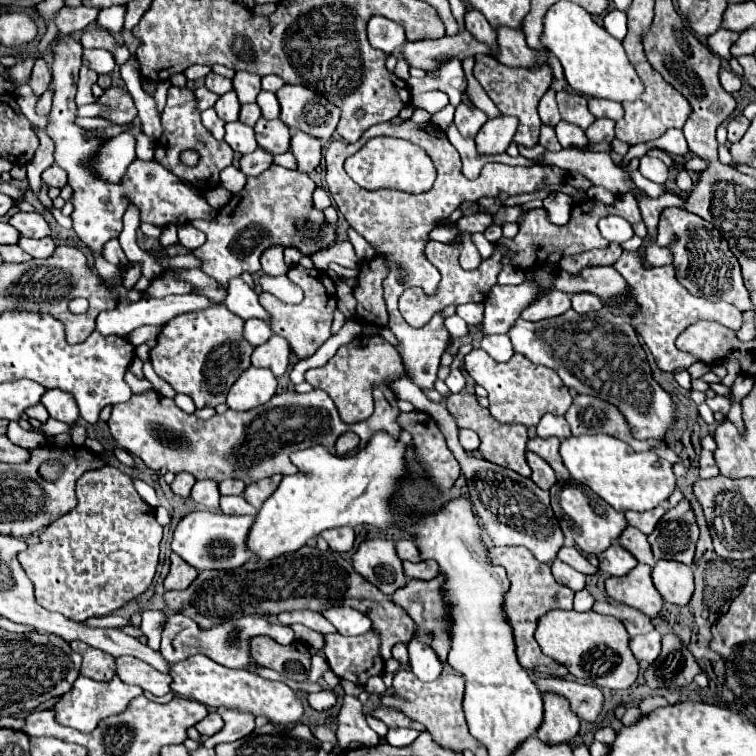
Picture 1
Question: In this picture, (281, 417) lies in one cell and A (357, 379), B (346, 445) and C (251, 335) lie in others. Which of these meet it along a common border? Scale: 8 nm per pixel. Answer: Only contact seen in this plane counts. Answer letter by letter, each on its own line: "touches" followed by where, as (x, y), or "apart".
A: touches (333, 403)
B: touches (337, 440)
C: apart

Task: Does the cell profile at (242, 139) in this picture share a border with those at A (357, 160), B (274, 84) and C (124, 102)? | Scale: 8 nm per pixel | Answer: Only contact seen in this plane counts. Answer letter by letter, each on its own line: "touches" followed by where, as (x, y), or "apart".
A: apart
B: apart
C: apart

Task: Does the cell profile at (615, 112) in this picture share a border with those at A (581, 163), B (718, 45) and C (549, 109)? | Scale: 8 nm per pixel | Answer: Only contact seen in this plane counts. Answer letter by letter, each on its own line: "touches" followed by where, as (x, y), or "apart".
A: apart
B: apart
C: apart

